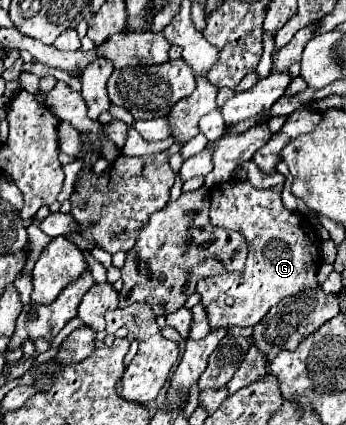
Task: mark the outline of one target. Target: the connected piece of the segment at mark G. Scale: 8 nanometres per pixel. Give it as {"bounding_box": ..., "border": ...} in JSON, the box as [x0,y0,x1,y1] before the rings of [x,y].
{"bounding_box":[196,179,320,329],"border":[[[232,179],[214,185],[210,189],[210,223],[242,233],[248,243],[248,259],[242,273],[210,277],[200,281],[196,287],[198,293],[204,295],[202,305],[206,309],[210,329],[222,329],[232,325],[254,327],[280,299],[296,295],[304,289],[318,287],[316,273],[320,267],[320,241],[316,237],[316,231],[306,217],[284,209],[280,193],[282,193],[282,185],[274,185],[270,189],[256,189],[250,185],[250,181],[232,181]]]}

